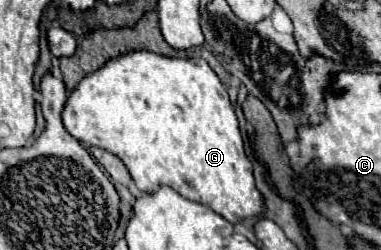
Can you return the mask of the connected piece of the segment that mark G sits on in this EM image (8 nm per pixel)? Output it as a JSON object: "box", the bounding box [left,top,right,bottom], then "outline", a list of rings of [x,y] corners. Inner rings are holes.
{"box":[63,51,263,223],"outline":[[[129,51],[113,57],[101,69],[85,75],[69,93],[63,125],[79,143],[97,145],[117,155],[143,193],[155,193],[159,185],[169,185],[185,199],[211,207],[229,223],[263,213],[263,199],[255,187],[235,111],[223,83],[205,59],[163,57],[151,51]]]}

